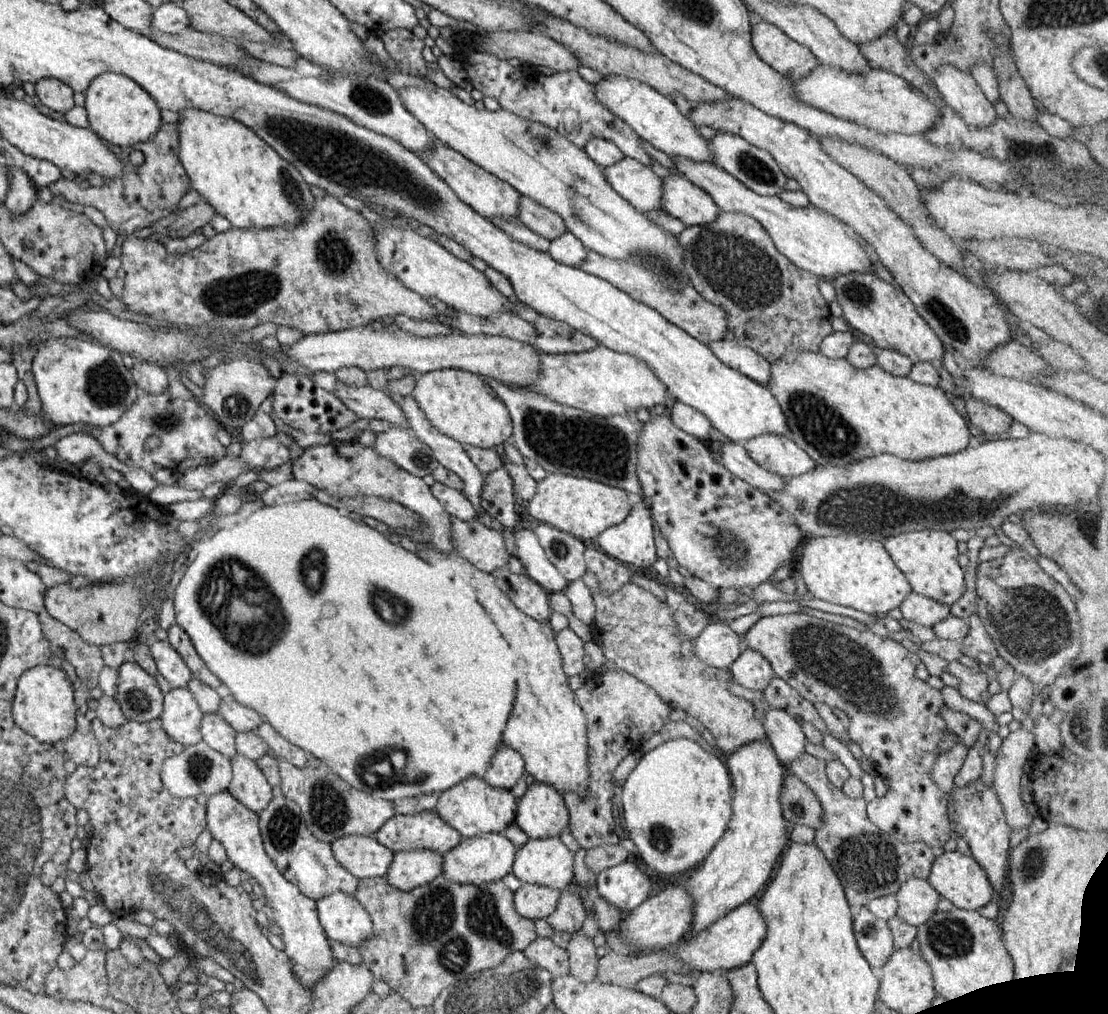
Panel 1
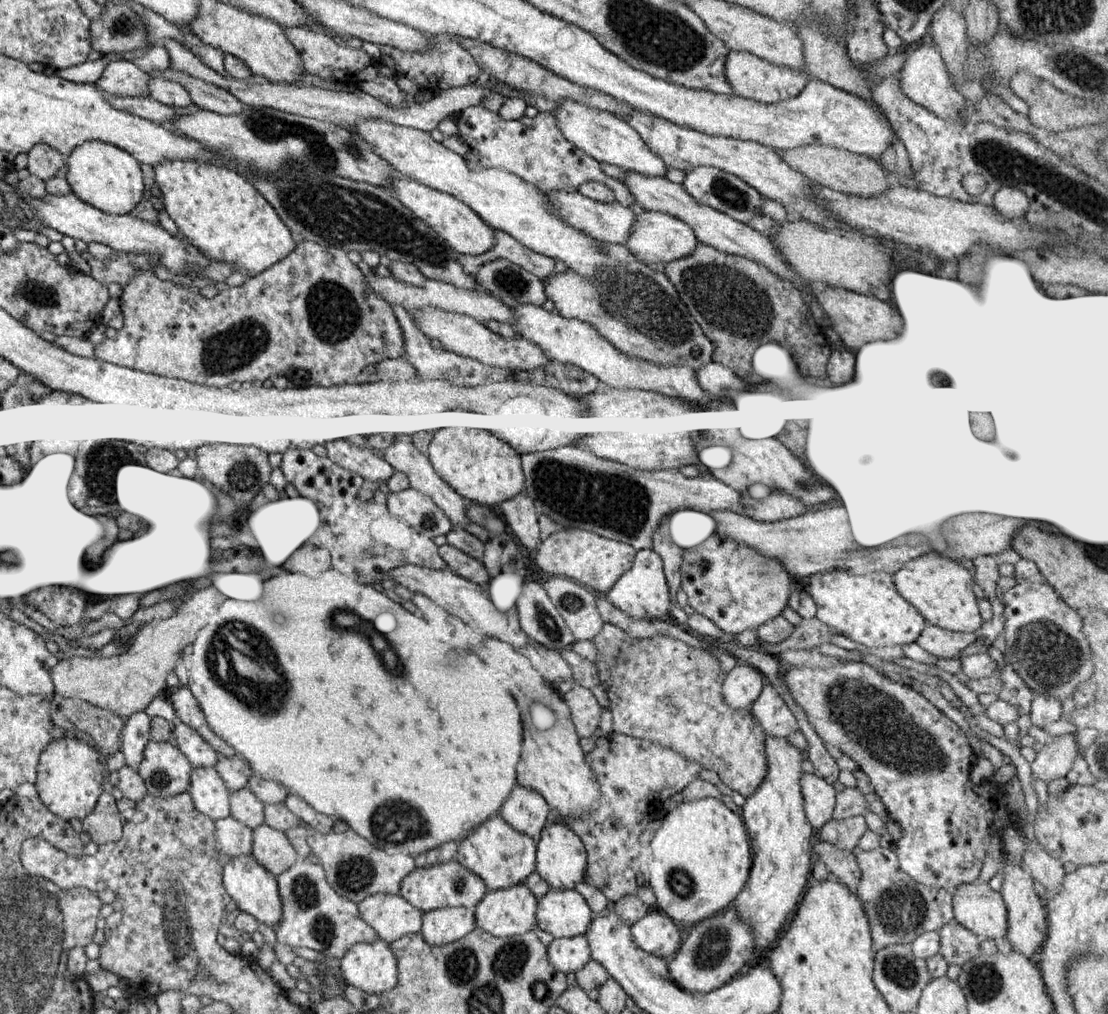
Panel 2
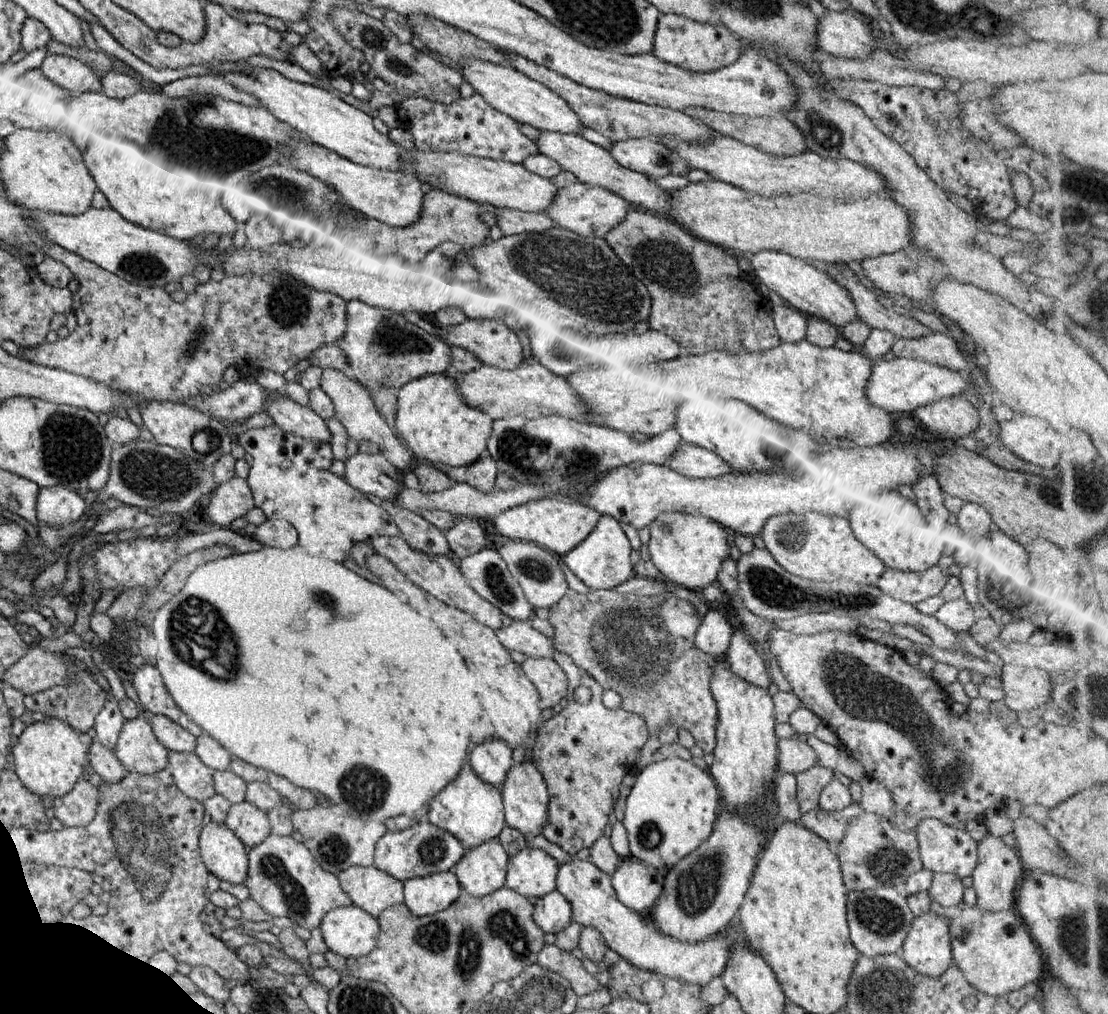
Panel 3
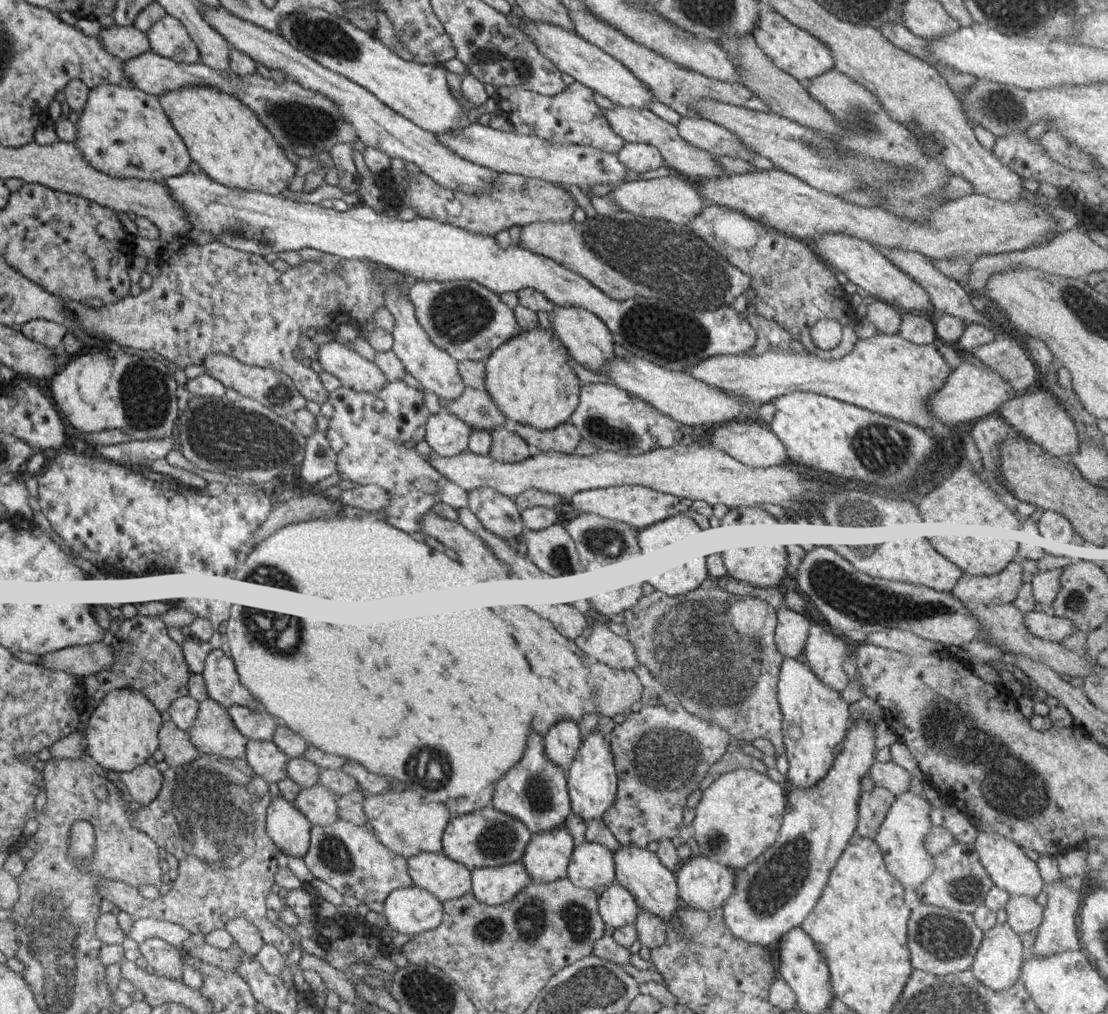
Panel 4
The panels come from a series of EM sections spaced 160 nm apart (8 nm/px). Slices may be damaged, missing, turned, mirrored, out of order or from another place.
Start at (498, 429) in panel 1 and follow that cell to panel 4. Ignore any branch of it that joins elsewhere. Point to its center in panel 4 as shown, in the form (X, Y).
(529, 375)

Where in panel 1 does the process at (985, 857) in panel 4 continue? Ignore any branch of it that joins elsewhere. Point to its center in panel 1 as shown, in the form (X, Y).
(959, 877)

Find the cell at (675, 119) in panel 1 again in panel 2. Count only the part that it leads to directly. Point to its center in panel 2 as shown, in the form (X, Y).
(608, 139)

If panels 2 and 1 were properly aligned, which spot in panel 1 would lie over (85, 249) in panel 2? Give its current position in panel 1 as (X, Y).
(91, 186)

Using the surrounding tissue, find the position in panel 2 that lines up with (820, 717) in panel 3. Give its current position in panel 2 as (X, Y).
(851, 765)

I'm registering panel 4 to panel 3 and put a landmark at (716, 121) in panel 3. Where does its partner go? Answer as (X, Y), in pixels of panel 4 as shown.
(817, 119)

